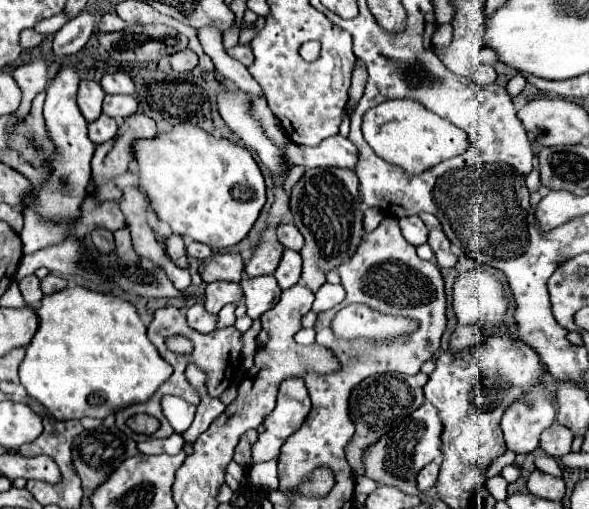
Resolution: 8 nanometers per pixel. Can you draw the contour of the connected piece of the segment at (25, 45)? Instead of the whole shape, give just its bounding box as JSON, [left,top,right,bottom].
[21,30,43,50]

